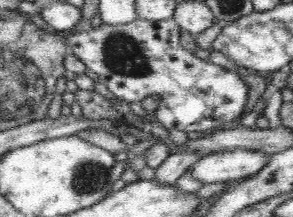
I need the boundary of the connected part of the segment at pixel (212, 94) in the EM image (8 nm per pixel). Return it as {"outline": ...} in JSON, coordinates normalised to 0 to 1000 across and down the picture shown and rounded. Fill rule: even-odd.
{"outline":[[[102,83],[133,134],[160,152],[215,152],[229,221],[263,267],[270,267],[304,323],[328,332],[365,406],[416,470],[430,470],[457,493],[509,452],[509,442],[539,442],[549,479],[539,479],[529,535],[549,581],[567,594],[604,594],[625,608],[706,608],[730,599],[788,558],[826,548],[843,488],[843,442],[850,442],[850,401],[816,341],[802,327],[775,323],[761,304],[734,309],[710,272],[686,272],[638,230],[618,194],[614,166],[621,129],[604,111],[594,83],[570,92],[488,92],[461,88],[433,111],[369,111],[338,115],[328,129],[307,124],[297,138],[276,138],[249,152],[246,143],[195,143],[181,120],[167,120],[140,83]],[[645,461],[666,461],[659,488],[645,488]],[[584,488],[618,488],[614,535],[584,535]]]}

